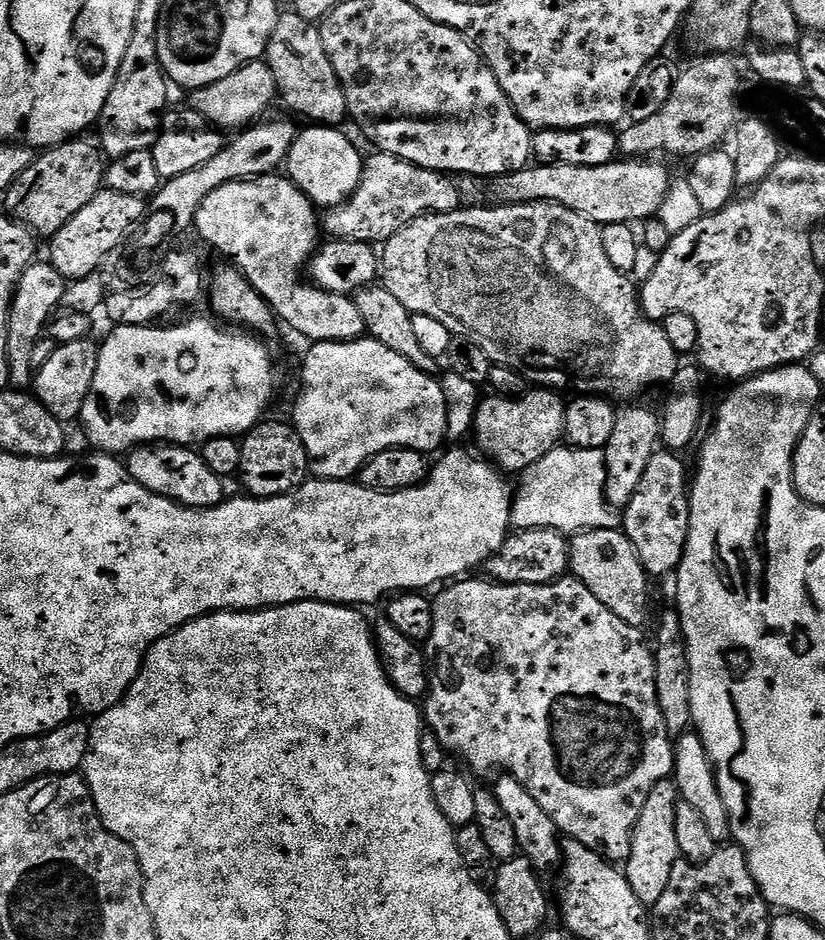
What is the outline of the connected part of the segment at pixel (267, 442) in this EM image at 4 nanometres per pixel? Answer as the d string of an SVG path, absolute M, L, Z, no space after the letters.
M265 419L240 440L242 466L238 480L244 483L249 497L269 500L275 496L285 496L301 488L309 479L308 451L302 446L302 438L291 423Z

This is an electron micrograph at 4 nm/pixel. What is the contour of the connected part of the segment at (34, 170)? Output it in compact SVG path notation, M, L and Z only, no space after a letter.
M73 138L54 148L41 151L6 193L9 208L7 211L12 219L31 228L40 238L51 238L58 230L62 230L62 226L66 226L66 222L70 222L70 218L74 218L74 214L78 214L78 210L82 210L82 206L86 206L86 202L90 202L90 198L97 196L105 187L106 160L101 149L95 143L92 144L87 144L84 138Z

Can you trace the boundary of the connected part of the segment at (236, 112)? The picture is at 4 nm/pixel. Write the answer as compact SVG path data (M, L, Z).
M258 59L251 60L249 64L242 65L238 70L234 70L234 74L226 74L226 78L218 78L218 82L214 82L210 86L202 86L195 89L191 96L191 111L202 114L202 118L206 118L212 127L221 130L229 130L228 128L243 130L257 123L267 113L264 111L271 106L272 99L277 99L278 93L276 91L276 83L274 82L274 74L270 70L270 66L263 59Z

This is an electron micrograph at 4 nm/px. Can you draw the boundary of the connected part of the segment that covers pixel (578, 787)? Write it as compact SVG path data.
M460 578L449 583L440 590L445 592L437 591L432 600L434 630L426 641L431 679L422 700L423 723L438 734L438 742L442 742L445 752L453 757L461 756L478 775L503 770L518 778L518 782L530 790L530 798L550 814L556 829L567 839L582 842L582 846L594 850L609 862L626 862L630 858L632 835L642 814L642 806L646 806L646 798L650 798L654 786L672 776L674 759L674 740L666 730L662 706L658 706L656 657L649 641L648 644L644 641L645 633L622 622L618 614L610 614L610 610L606 610L606 606L602 606L602 602L598 602L598 598L594 598L594 594L590 594L590 590L575 578L561 578L549 584L497 584L487 578L472 579Z

